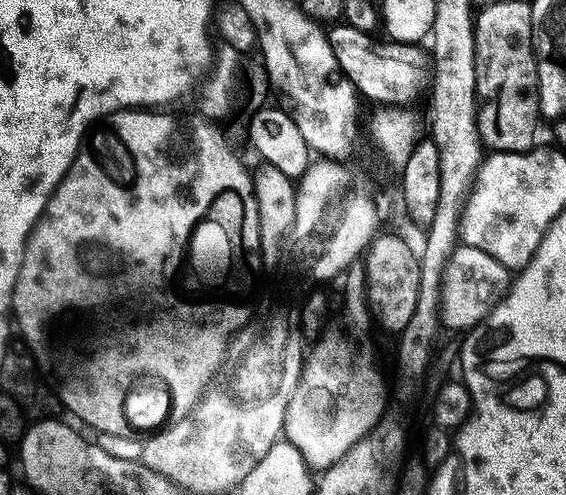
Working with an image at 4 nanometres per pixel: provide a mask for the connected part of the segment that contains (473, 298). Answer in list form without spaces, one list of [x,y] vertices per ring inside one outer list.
[[[467,245],[457,246],[450,257],[444,274],[444,296],[441,299],[440,321],[445,328],[467,333],[484,322],[485,316],[494,305],[504,298],[511,288],[511,270],[495,261],[482,249]]]

